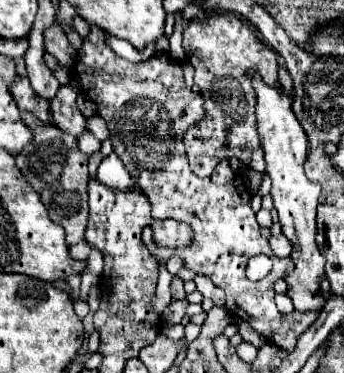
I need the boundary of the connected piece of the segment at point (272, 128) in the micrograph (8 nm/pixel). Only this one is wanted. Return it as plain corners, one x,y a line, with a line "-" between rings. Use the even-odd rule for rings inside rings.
258,75
252,79
252,87
256,91
256,117
258,117
258,133
266,155
266,173
272,179
272,199
280,217
282,233
292,243
290,259
294,261
294,271
284,277
288,283
286,295
292,299
294,309
300,313
320,311
326,303
320,293
320,281
324,275
326,259
318,251
316,245
316,203
320,197
320,185
310,181
304,175
304,161
308,153
308,139
302,131
296,115
292,113
292,99
284,89
276,89
272,85
262,83

